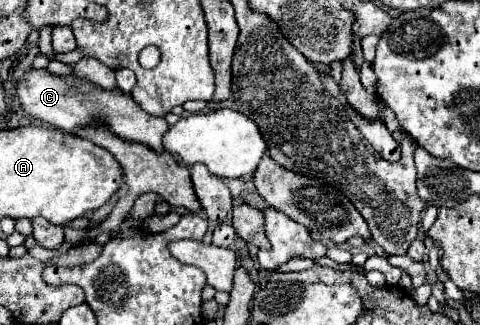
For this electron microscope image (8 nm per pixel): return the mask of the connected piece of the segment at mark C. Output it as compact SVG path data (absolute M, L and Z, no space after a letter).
M30 69L24 73L24 77L18 81L18 97L24 107L24 111L40 121L46 121L62 131L72 133L76 127L88 125L88 123L104 123L108 125L116 135L128 141L140 141L154 151L164 151L162 147L162 135L168 131L168 123L164 117L154 117L140 109L140 105L126 93L120 91L106 91L94 83L76 79L74 75L56 77L50 75L46 69Z

